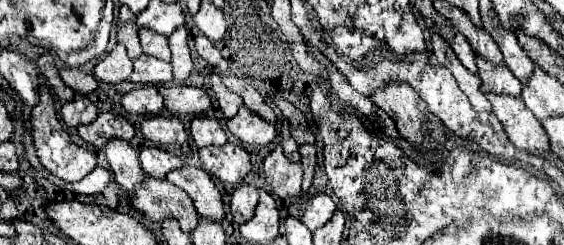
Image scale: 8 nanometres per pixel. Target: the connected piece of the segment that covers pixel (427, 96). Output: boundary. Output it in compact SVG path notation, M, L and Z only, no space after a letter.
M391 58L391 60L383 60L377 66L365 70L365 68L357 68L351 62L337 62L335 64L341 74L351 82L351 86L363 94L363 96L373 96L375 92L379 92L383 86L387 86L387 82L407 82L421 100L425 100L429 112L433 116L437 116L445 130L453 136L459 136L463 140L475 142L481 146L481 150L485 150L491 156L501 156L505 160L523 160L529 164L529 154L523 150L517 150L515 146L511 146L511 142L507 142L507 136L503 134L495 114L479 114L475 110L471 110L471 104L467 102L467 96L459 90L453 74L443 68L443 66L431 66L425 64L425 60L413 60L413 62L403 62L401 58Z

